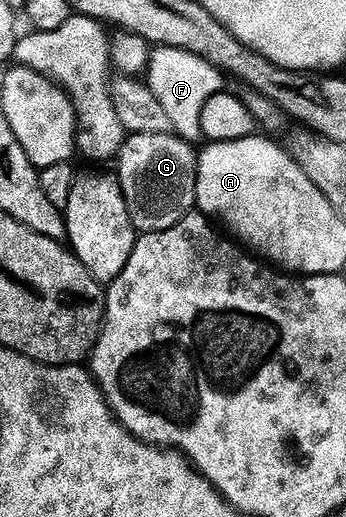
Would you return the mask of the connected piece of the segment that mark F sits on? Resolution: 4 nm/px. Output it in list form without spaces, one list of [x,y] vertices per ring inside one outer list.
[[[153,46],[148,52],[146,82],[158,105],[166,109],[166,117],[170,117],[172,131],[182,139],[196,141],[201,138],[202,105],[215,100],[225,90],[226,79],[217,67],[186,49]]]

